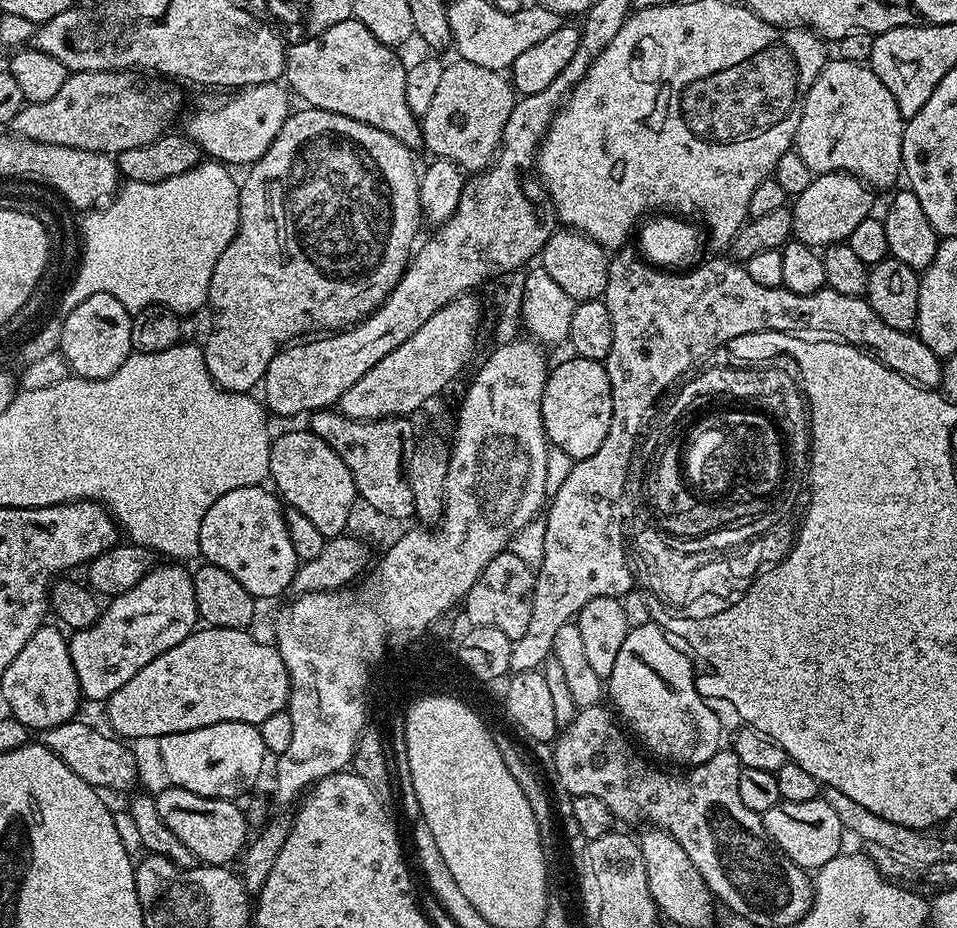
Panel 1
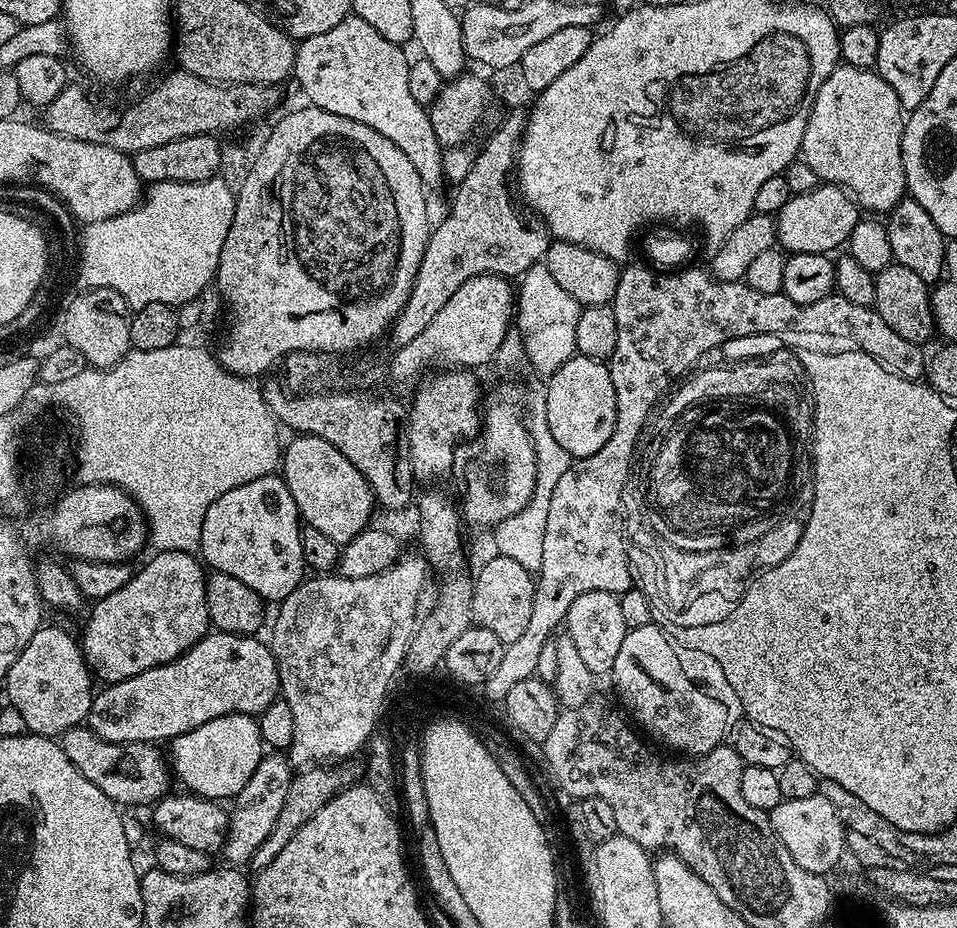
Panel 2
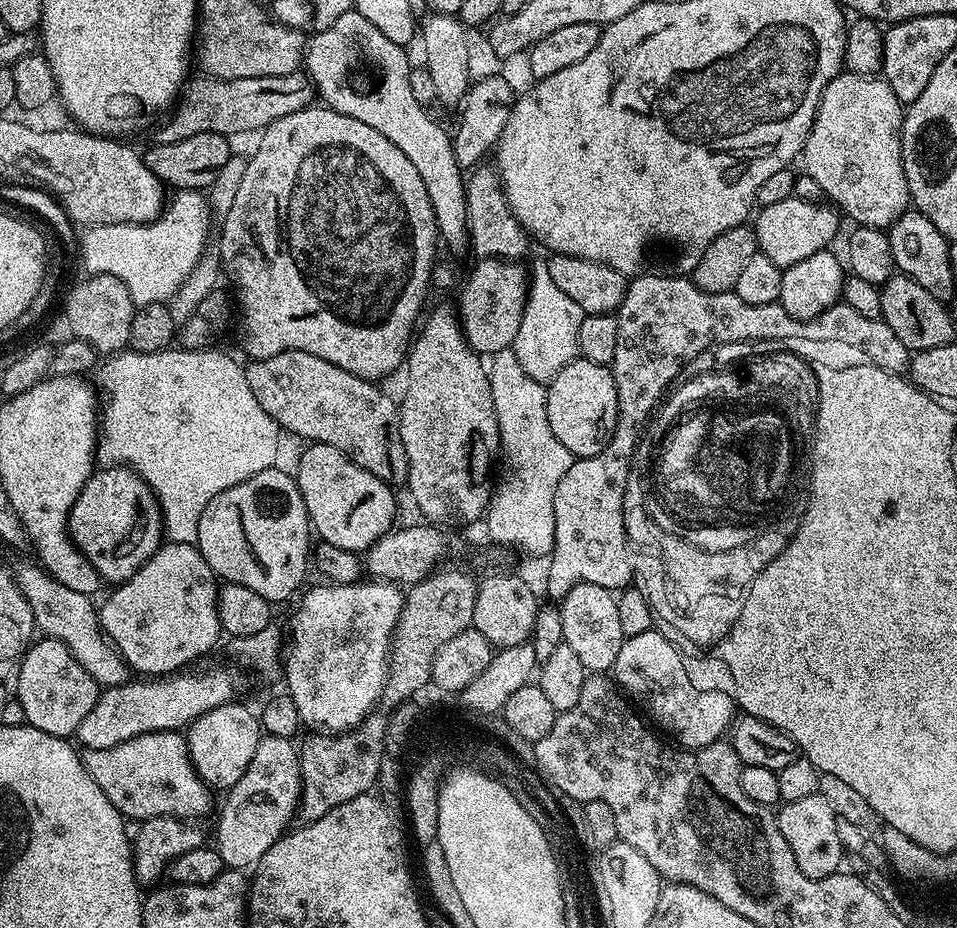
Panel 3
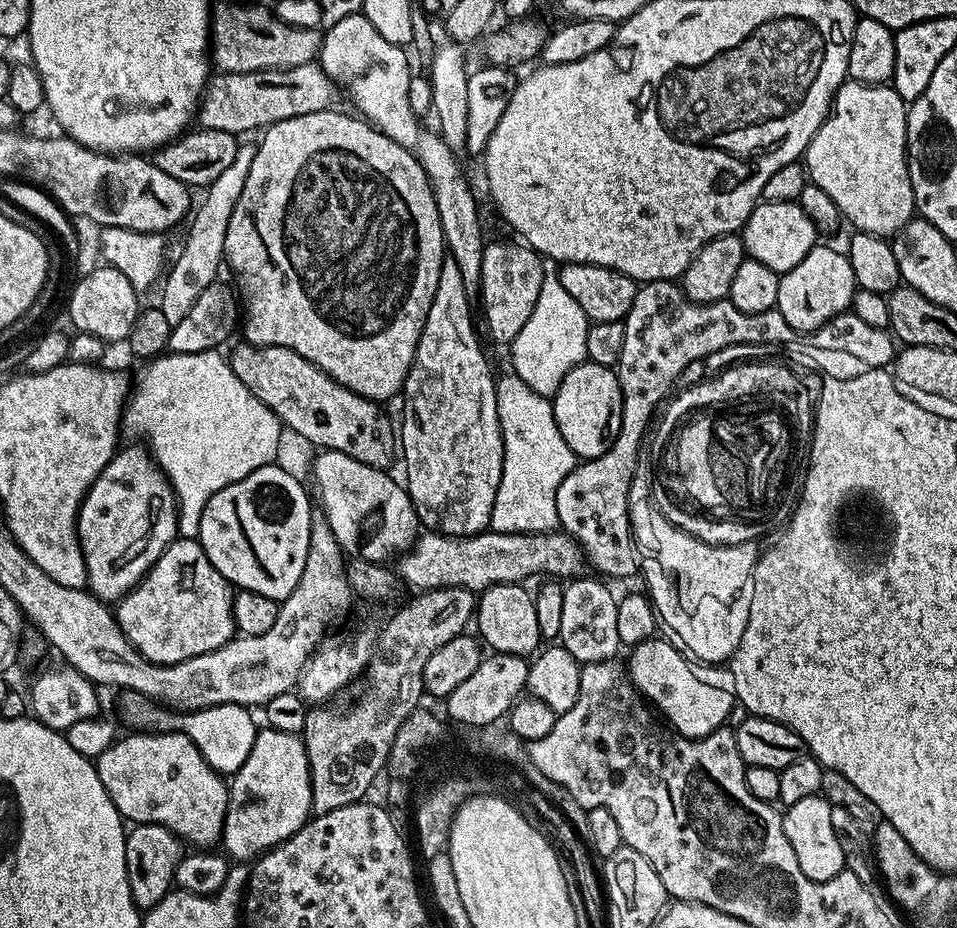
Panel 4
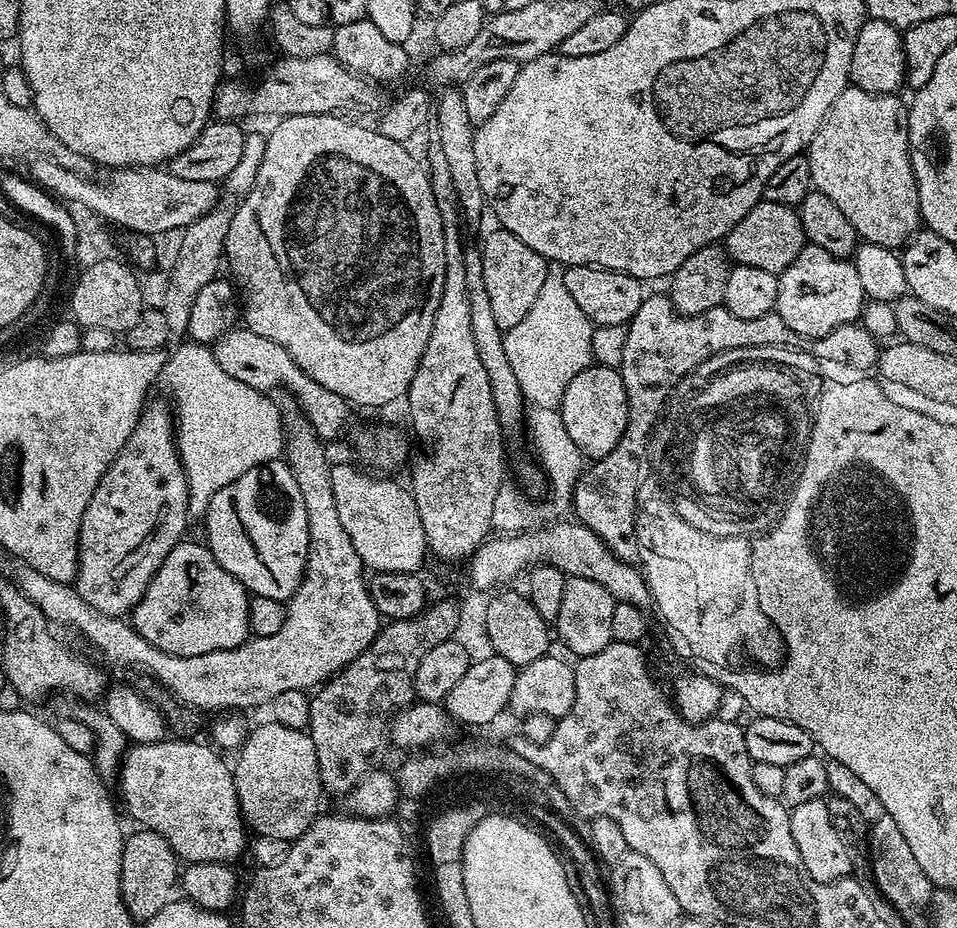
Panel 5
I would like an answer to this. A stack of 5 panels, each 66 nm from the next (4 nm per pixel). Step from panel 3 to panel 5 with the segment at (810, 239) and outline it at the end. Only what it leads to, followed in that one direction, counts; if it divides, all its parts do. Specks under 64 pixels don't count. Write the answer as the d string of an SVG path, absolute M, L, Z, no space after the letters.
M761 199L760 203L752 207L750 214L738 222L738 226L729 230L726 252L736 264L758 266L758 270L779 274L786 270L786 266L790 266L790 262L794 262L794 258L798 258L805 243L799 211L787 204Z

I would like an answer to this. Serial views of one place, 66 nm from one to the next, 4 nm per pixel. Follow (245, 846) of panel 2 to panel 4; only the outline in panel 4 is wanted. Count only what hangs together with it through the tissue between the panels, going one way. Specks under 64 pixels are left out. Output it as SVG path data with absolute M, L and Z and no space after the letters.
M267 726L259 729L248 758L229 783L228 808L221 836L223 851L233 861L250 862L275 848L308 822L312 798L309 758L303 739Z

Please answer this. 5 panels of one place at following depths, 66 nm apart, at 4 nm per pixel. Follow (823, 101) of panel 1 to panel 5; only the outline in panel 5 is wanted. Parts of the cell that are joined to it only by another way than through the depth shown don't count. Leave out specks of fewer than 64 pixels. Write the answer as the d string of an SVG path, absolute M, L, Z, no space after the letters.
M855 86L844 88L806 149L815 191L826 194L826 198L846 214L861 241L893 250L903 249L922 224L918 186L908 153L909 105L905 101L903 104L900 98L896 94L870 94Z

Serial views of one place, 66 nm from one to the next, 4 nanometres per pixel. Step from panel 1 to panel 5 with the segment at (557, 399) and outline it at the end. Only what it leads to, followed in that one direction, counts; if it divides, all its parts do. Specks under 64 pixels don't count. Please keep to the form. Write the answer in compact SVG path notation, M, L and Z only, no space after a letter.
M593 363L582 374L578 374L566 386L566 394L559 406L562 422L566 422L566 431L570 434L574 446L589 461L600 460L623 438L628 425L628 395L626 386L622 386L619 368L607 368Z

